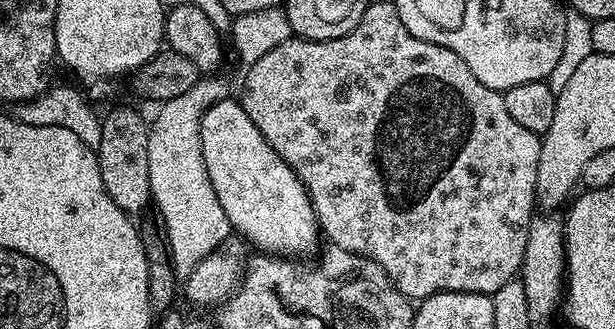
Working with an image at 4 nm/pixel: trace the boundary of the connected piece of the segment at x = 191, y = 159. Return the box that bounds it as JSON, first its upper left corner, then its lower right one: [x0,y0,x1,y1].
[146,74,232,280]

